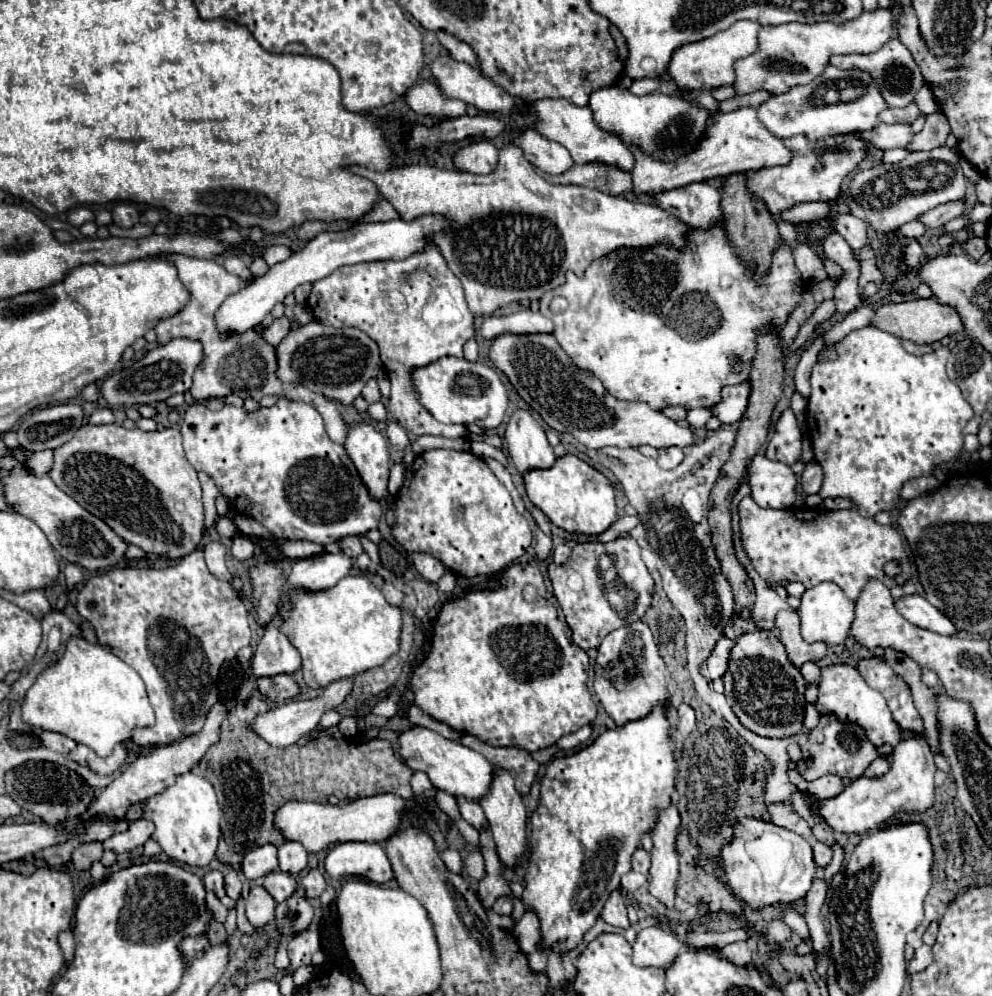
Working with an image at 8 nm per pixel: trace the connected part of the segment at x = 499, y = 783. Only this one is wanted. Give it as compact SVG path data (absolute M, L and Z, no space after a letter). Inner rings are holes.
M497 769L495 773L495 779L493 779L493 785L491 785L491 791L489 795L485 795L479 805L483 807L487 819L489 819L489 827L491 827L491 833L495 837L495 845L497 845L497 855L499 855L499 861L505 865L505 867L513 867L517 865L523 855L527 853L529 845L527 845L527 809L521 801L521 795L515 791L513 787L513 777L503 771L503 769Z

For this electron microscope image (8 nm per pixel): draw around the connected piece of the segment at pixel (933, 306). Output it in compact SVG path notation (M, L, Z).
M913 299L913 301L905 301L905 303L897 303L897 305L895 303L881 305L875 311L871 325L879 327L891 335L897 335L901 339L911 339L915 343L935 343L947 335L963 331L963 321L959 319L959 313L953 307L939 303L937 299Z

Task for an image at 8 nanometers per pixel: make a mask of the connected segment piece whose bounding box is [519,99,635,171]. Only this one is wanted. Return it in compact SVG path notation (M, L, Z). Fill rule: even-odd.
M537 99L537 101L531 101L531 111L535 111L535 123L531 123L527 115L519 115L523 123L539 131L545 139L557 141L563 147L567 147L575 163L579 165L603 163L603 165L619 167L621 171L631 171L631 167L635 165L635 157L631 155L631 151L627 151L627 147L615 135L595 125L589 107L575 107L573 103L567 103L567 99Z

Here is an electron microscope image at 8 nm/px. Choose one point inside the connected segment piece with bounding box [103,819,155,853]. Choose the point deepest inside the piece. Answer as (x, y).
(139, 831)

